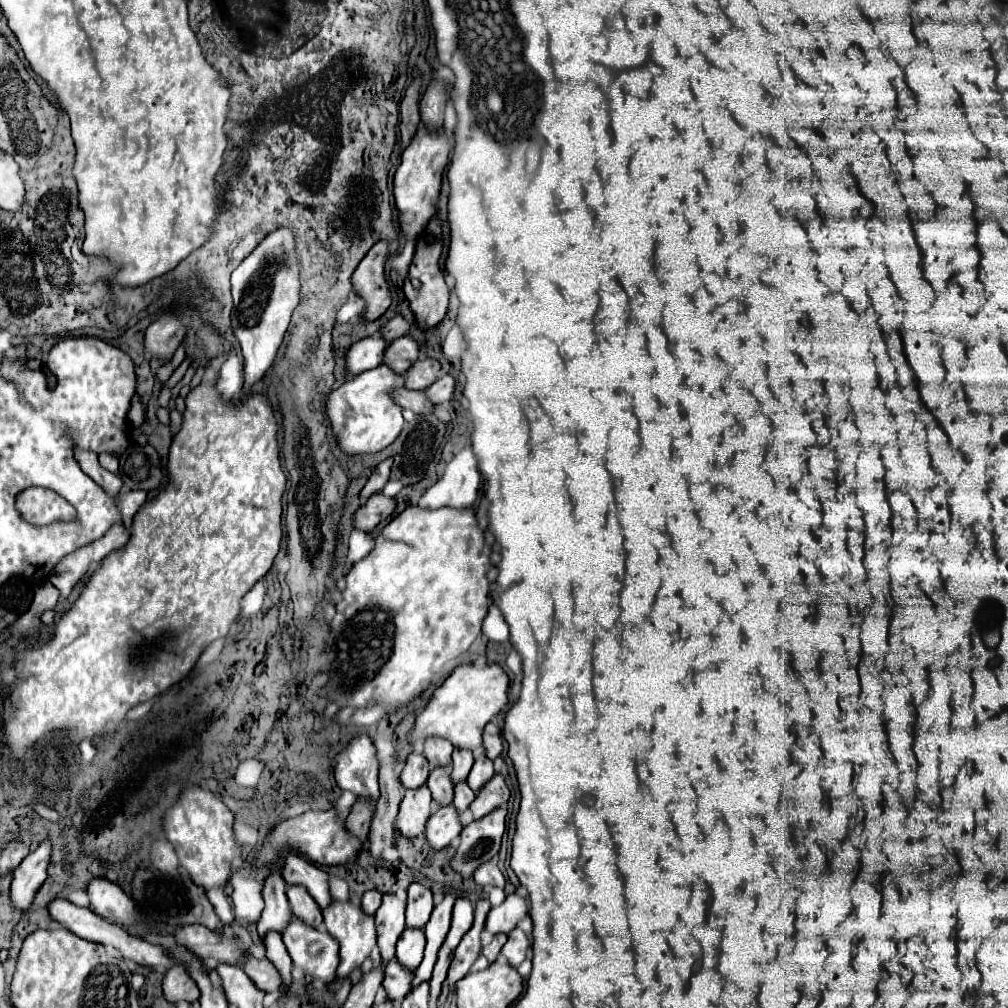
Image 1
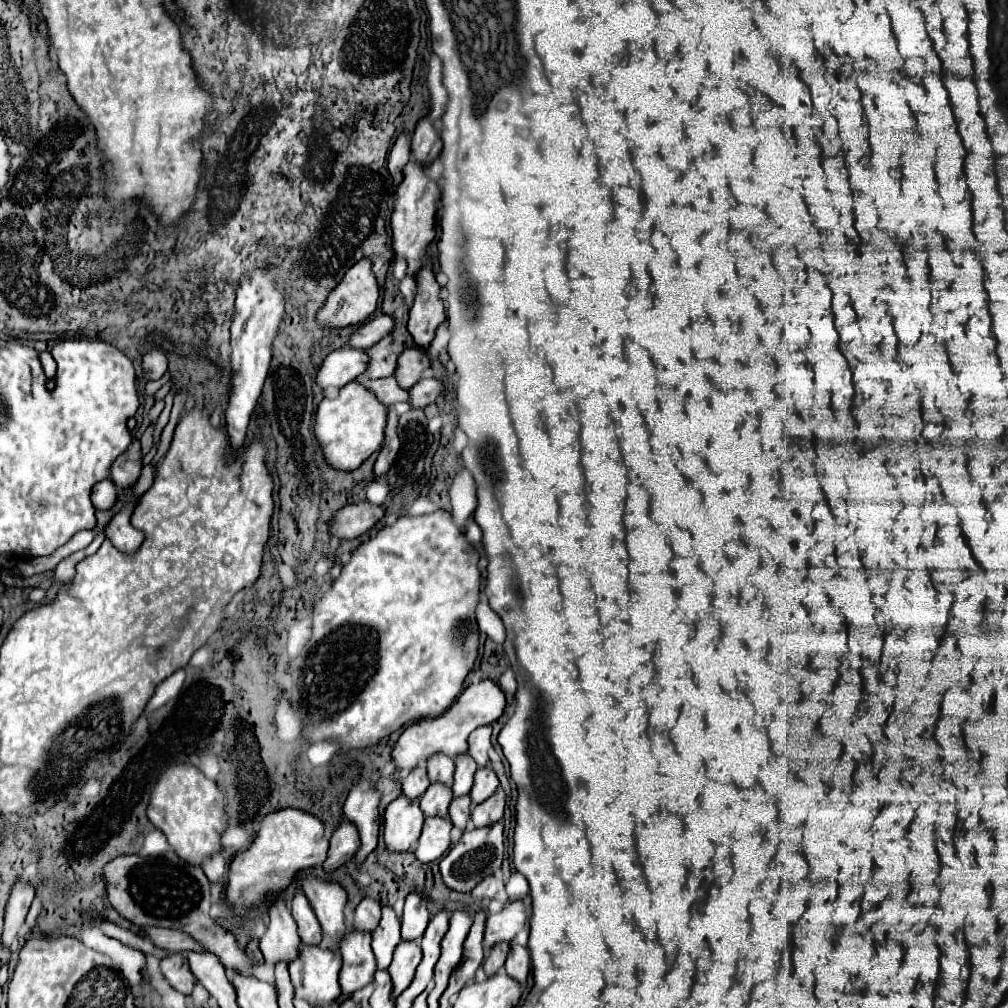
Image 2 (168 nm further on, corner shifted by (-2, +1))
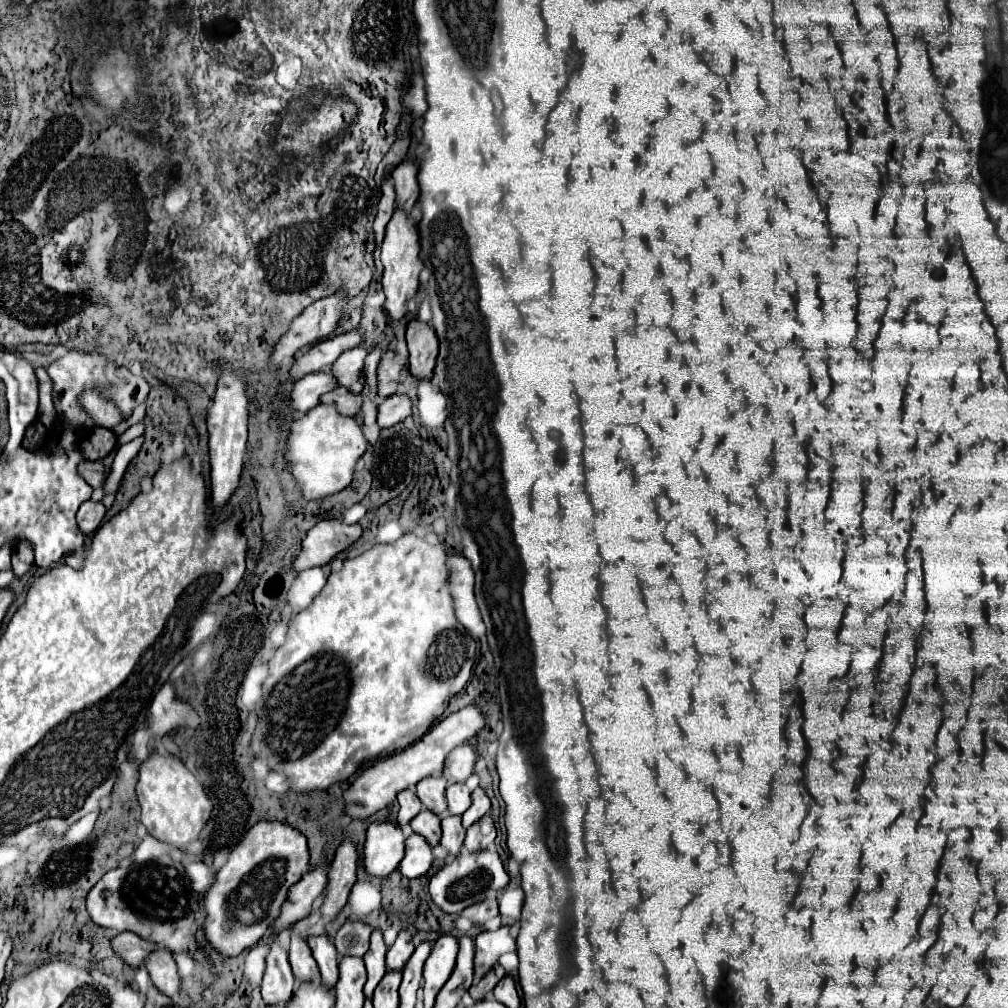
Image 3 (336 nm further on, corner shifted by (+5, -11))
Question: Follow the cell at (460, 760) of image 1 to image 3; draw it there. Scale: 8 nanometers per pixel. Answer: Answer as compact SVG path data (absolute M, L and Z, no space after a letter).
M454 783L446 787L448 811L450 815L462 815L470 807L470 791L464 783Z

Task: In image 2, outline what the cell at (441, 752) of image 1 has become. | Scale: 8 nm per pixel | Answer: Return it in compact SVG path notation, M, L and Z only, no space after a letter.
M435 753L433 757L427 759L427 775L431 779L431 783L441 781L447 787L453 785L453 771L455 771L455 763L451 757L445 757L443 753Z

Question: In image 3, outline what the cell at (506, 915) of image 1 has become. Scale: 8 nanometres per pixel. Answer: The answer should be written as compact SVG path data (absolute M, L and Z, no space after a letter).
M508 927L498 931L484 931L474 939L474 983L478 983L500 959L502 953L514 951L516 943Z

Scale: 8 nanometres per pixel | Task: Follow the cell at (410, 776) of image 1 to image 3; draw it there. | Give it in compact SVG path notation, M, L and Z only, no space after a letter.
M412 789L398 793L398 803L400 803L400 811L398 811L398 825L400 827L410 823L422 811L422 803Z

